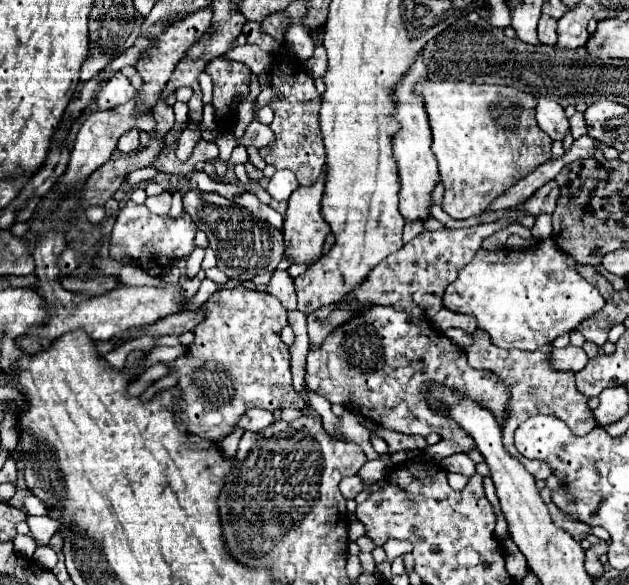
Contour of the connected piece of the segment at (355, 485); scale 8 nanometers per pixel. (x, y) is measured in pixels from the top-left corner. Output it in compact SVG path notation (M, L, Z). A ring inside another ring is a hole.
M345 477L339 487L341 487L343 495L349 495L347 499L353 499L363 489L363 481L359 477Z

